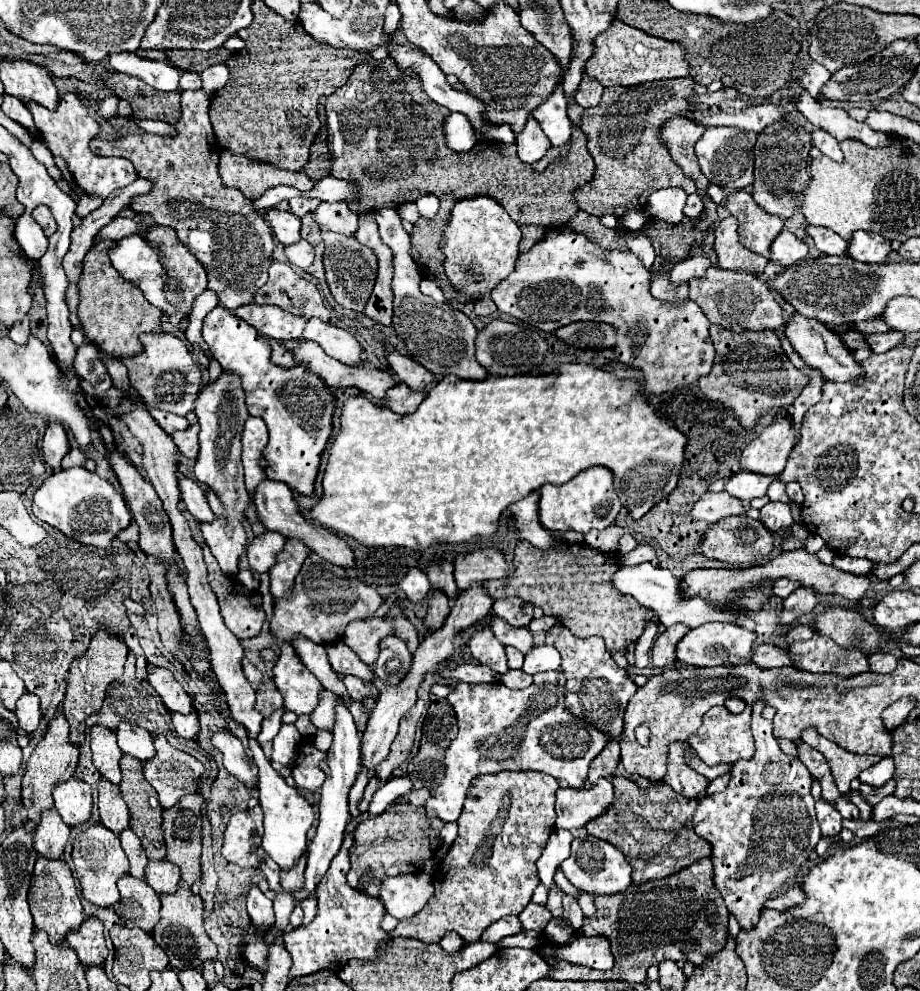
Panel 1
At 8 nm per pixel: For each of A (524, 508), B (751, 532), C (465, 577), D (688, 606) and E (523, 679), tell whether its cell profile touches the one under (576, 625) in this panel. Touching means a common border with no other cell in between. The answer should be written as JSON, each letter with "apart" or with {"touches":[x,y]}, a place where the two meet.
{"A":{"touches":[537,547]},"B":"apart","C":{"touches":[503,577]},"D":{"touches":[629,595]},"E":"apart"}

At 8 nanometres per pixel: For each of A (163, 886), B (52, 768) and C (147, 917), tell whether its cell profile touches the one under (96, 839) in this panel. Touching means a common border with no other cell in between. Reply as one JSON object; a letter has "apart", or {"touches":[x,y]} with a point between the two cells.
{"A":"apart","B":"apart","C":{"touches":[118,889]}}

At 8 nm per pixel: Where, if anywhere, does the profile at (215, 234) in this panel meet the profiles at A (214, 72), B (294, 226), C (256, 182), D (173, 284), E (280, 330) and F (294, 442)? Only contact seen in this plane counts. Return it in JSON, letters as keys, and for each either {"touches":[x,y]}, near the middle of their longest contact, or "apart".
{"A":{"touches":[204,93]},"B":{"touches":[267,223]},"C":{"touches":[229,186]},"D":{"touches":[186,247]},"E":{"touches":[243,305]},"F":{"touches":[225,307]}}

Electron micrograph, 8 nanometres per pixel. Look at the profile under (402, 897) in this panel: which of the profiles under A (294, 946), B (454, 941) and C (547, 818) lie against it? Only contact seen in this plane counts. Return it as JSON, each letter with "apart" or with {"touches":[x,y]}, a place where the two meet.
{"A":{"touches":[383,906]},"B":"apart","C":{"touches":[425,903]}}

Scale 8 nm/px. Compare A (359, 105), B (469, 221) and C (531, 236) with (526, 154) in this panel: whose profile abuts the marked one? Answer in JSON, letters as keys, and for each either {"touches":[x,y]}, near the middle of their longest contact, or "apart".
{"A":{"touches":[519,157]},"B":"apart","C":"apart"}

